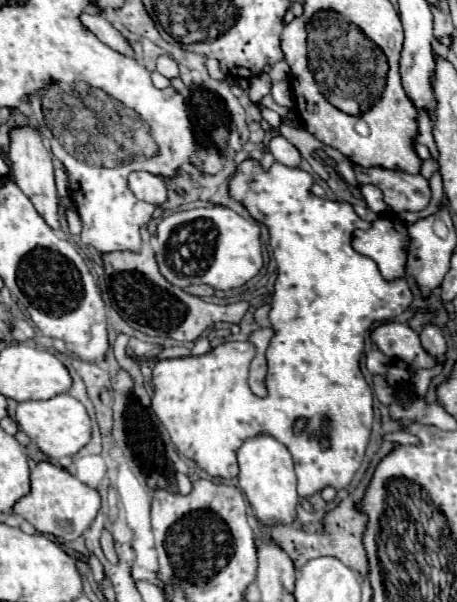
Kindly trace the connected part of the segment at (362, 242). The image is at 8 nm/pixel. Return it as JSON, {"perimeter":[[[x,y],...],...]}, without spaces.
{"perimeter":[[[397,213],[379,215],[367,231],[353,233],[353,249],[371,257],[387,281],[403,279],[407,271],[407,247],[411,239],[407,225]]]}

